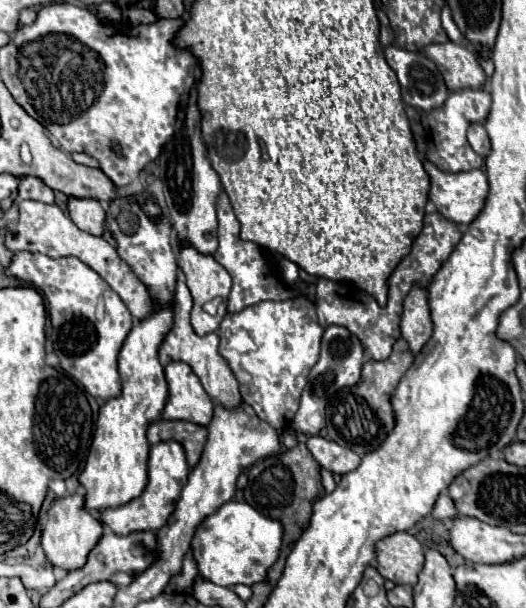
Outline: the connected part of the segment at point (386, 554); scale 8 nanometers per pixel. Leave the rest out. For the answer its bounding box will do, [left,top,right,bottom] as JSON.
[376,532,424,586]

